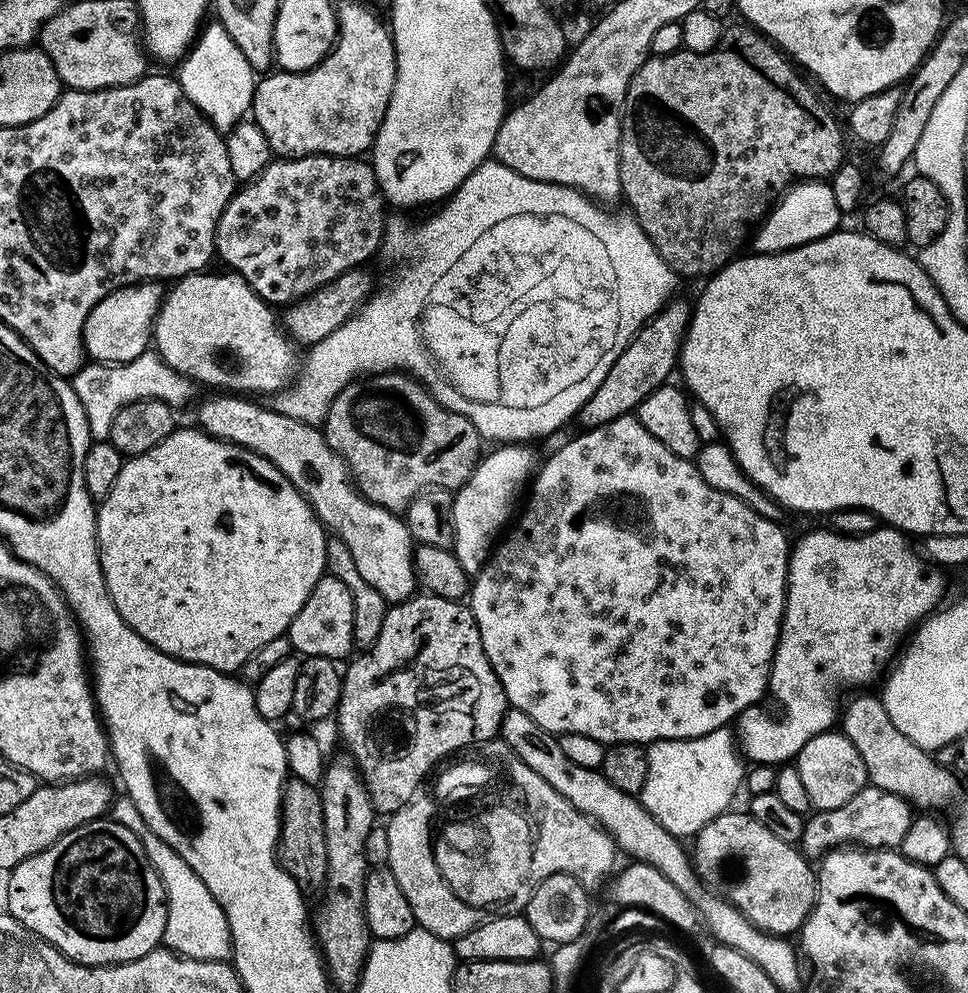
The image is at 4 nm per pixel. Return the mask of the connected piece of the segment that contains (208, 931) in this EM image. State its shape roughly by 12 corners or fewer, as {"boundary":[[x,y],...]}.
{"boundary":[[121,798],[111,819],[142,842],[164,883],[163,943],[224,962],[232,935],[202,878]]}

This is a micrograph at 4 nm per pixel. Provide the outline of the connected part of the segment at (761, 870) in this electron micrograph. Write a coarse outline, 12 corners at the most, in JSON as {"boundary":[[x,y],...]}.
{"boundary":[[747,811],[696,833],[695,871],[764,932],[799,933],[818,876]]}

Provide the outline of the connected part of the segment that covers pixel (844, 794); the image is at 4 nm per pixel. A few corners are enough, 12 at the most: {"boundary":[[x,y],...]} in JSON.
{"boundary":[[850,739],[805,741],[794,766],[815,811],[848,803],[870,780]]}

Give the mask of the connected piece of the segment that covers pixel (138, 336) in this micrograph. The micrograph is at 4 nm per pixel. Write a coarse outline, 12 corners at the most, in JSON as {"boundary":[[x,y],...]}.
{"boundary":[[163,283],[111,292],[86,318],[84,351],[122,365],[149,351]]}

